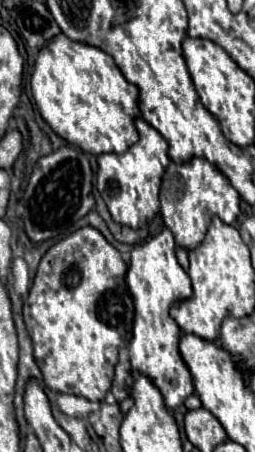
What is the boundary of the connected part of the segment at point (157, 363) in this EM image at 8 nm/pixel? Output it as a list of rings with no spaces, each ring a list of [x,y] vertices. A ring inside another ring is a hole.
[[[164,227],[146,243],[132,247],[126,271],[126,285],[134,299],[134,327],[132,339],[128,343],[130,365],[132,369],[148,375],[154,381],[164,397],[164,403],[170,409],[182,405],[182,401],[194,393],[192,375],[178,353],[180,327],[168,313],[176,301],[182,301],[184,297],[188,297],[188,293],[192,293],[188,275],[178,263],[174,249],[174,235],[168,227]]]

